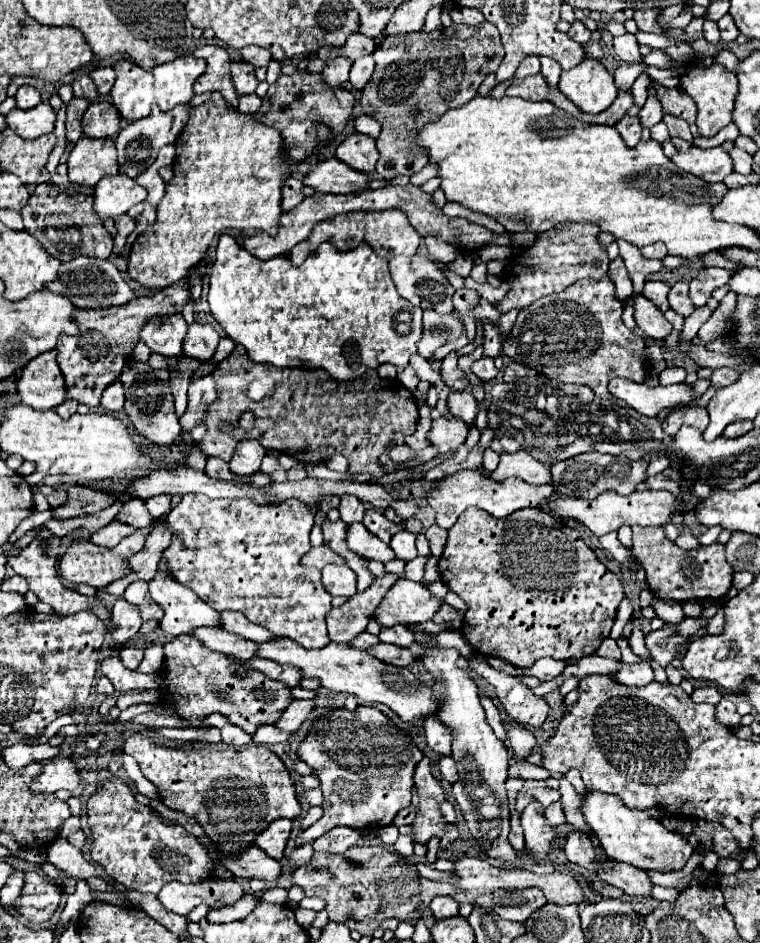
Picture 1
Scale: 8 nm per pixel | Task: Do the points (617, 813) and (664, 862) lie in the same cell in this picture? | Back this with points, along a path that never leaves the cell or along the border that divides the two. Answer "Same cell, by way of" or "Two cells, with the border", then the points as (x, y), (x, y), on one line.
Same cell, by way of (628, 824), (633, 842)

